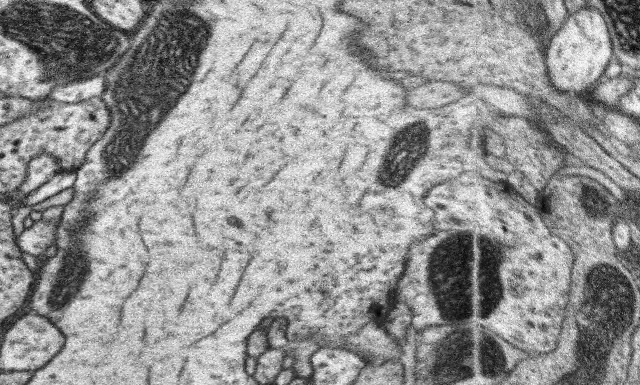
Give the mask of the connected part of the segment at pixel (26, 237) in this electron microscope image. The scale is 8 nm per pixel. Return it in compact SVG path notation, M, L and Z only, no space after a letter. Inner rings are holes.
M61 217L56 220L36 220L18 236L17 245L22 252L41 259L50 245L56 244L56 227Z

